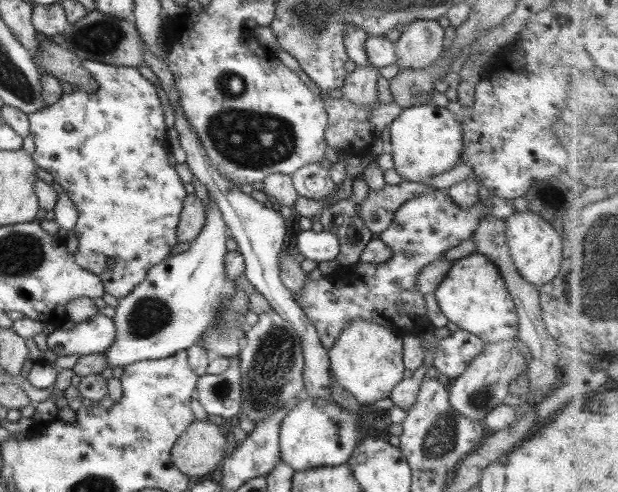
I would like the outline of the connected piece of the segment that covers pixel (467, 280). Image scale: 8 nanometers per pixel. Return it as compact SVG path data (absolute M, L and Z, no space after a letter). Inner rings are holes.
M473 252L453 261L433 293L438 309L450 327L467 331L486 344L517 337L518 317L514 311L515 305L498 268L486 257Z

